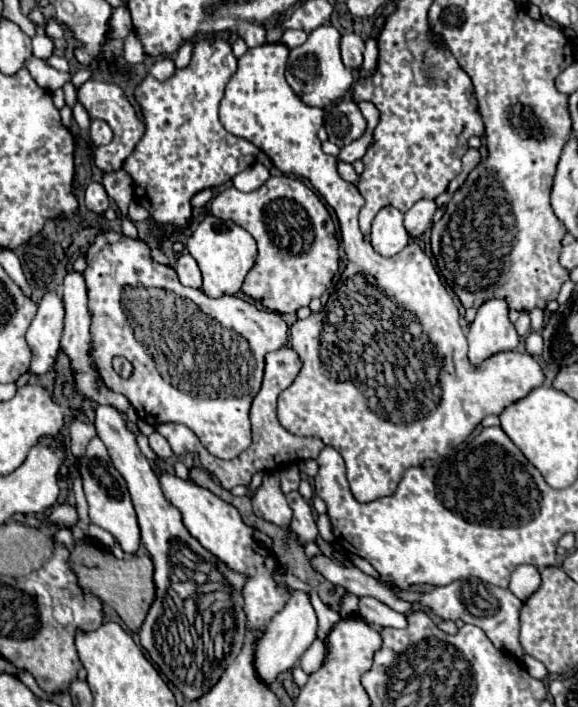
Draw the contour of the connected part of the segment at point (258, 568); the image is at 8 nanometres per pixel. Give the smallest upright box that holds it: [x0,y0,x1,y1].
[160,470,290,628]

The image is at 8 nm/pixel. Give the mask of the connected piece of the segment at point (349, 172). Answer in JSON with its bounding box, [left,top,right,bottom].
[338,162,358,184]

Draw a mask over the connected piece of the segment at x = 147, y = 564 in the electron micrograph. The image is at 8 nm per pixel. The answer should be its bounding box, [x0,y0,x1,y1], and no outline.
[70,544,154,632]

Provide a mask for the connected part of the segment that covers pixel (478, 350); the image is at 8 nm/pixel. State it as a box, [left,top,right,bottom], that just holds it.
[468,298,520,364]

